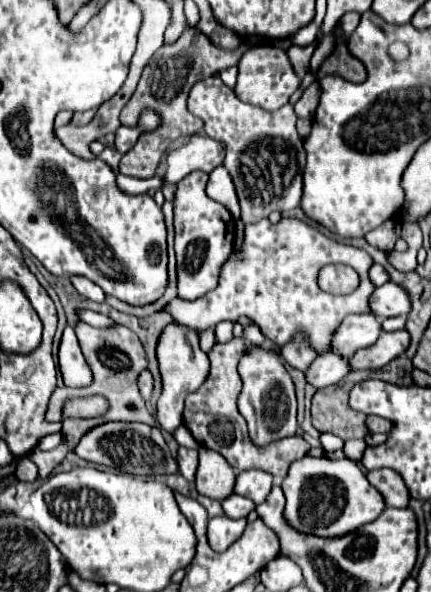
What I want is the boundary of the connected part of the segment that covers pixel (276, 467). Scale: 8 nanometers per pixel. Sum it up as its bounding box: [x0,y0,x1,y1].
[183,338,309,482]

